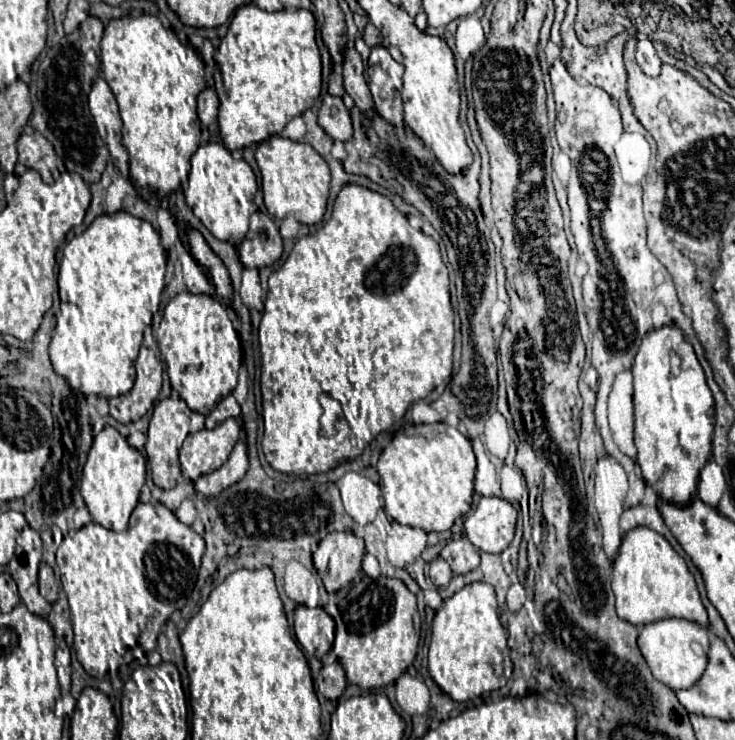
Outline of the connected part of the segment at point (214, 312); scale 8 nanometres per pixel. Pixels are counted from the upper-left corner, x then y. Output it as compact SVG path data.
M179 293L165 311L157 331L157 345L167 363L171 387L195 413L207 415L237 385L241 347L233 323L219 301L209 295Z

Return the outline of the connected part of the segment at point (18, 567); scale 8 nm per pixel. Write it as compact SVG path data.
M25 527L17 539L15 555L7 565L7 573L15 579L19 595L27 609L43 619L47 619L51 603L47 603L37 587L37 567L41 563L41 535L33 527Z

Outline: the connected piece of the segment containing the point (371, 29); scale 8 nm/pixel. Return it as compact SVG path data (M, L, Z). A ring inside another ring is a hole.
M367 25L365 27L365 35L363 35L363 39L365 39L365 43L369 45L369 47L375 47L375 45L383 45L383 37L381 37L381 31L375 27L375 25Z

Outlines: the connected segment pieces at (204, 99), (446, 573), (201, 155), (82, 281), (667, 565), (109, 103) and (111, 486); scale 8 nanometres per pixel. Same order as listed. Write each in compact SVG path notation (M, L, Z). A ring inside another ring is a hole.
M205 89L199 97L197 97L197 111L199 111L199 119L203 125L209 125L217 119L217 109L219 109L219 97L215 89Z
M439 557L429 563L429 579L435 587L447 587L451 577L453 577L453 571L445 559Z
M221 143L201 145L191 155L191 173L185 189L187 205L193 209L195 217L221 241L241 243L249 229L249 209L257 191L257 179L251 167L243 159L233 159L233 155Z
M125 211L97 217L81 235L75 235L65 245L57 279L61 313L51 337L49 357L55 373L61 375L73 391L105 399L121 397L131 391L135 381L133 363L143 341L143 331L153 317L149 305L151 289L165 287L165 267L167 257L151 223Z
M633 527L623 539L613 561L613 593L617 599L617 615L635 627L665 617L681 617L707 627L707 611L699 599L695 579L683 557L669 545L665 537L649 527Z
M99 75L93 81L91 93L89 93L89 109L99 129L99 135L109 145L115 165L119 167L121 175L129 179L129 157L127 157L125 147L121 145L121 117L117 109L117 99L103 75Z
M105 427L95 435L81 477L81 497L95 523L111 531L125 531L127 521L139 503L139 493L145 483L145 457L127 445L117 429Z

